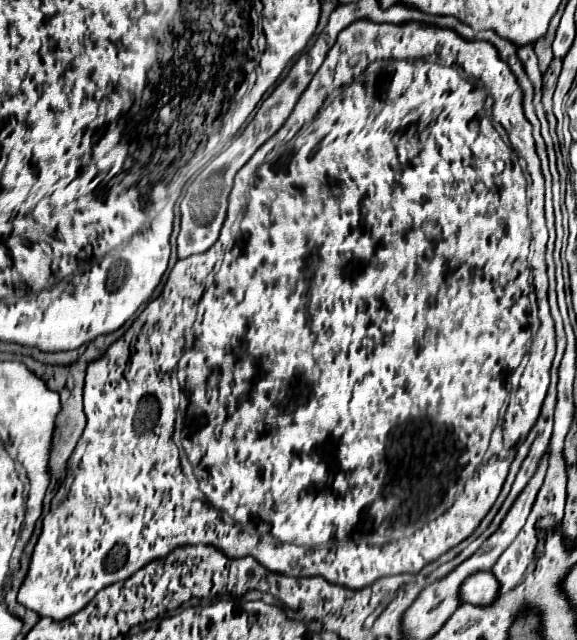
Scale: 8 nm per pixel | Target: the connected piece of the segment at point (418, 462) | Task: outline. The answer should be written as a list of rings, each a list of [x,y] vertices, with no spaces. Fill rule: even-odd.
[[[358,20],[358,22],[352,22],[352,24],[350,24],[350,26],[348,26],[348,28],[344,28],[344,30],[342,30],[342,32],[340,32],[340,34],[338,34],[338,40],[336,40],[336,44],[334,44],[334,46],[332,46],[332,50],[330,50],[330,52],[328,52],[328,56],[326,56],[326,60],[324,60],[324,64],[322,64],[322,66],[320,66],[320,70],[318,70],[318,72],[316,72],[316,74],[314,74],[314,78],[312,78],[312,82],[310,82],[310,86],[308,86],[308,88],[306,88],[306,92],[304,92],[304,94],[302,94],[302,98],[300,98],[300,100],[298,100],[298,106],[296,106],[296,112],[292,112],[292,114],[290,114],[290,118],[288,118],[288,122],[286,122],[286,124],[284,124],[284,126],[282,126],[282,128],[280,128],[280,130],[278,130],[278,132],[276,132],[276,134],[274,134],[274,136],[272,136],[272,138],[270,138],[270,140],[268,140],[268,142],[266,142],[266,144],[264,144],[264,146],[266,146],[266,148],[268,148],[268,152],[270,152],[270,154],[268,154],[268,156],[266,156],[266,158],[264,158],[264,162],[256,162],[256,164],[254,164],[254,166],[252,166],[252,170],[248,170],[248,168],[250,168],[250,164],[248,164],[248,166],[246,166],[246,168],[242,168],[242,170],[240,170],[240,174],[236,174],[236,176],[235,176],[235,178],[234,178],[234,188],[232,188],[232,194],[229,194],[229,197],[228,197],[228,209],[227,209],[227,216],[226,216],[226,219],[225,219],[225,221],[224,221],[224,224],[223,224],[223,226],[222,226],[222,229],[221,229],[221,231],[220,231],[220,234],[219,234],[219,237],[218,237],[218,240],[217,240],[217,241],[216,241],[216,242],[215,242],[215,244],[214,244],[214,245],[213,245],[213,246],[212,246],[212,247],[211,247],[211,248],[210,248],[210,250],[206,250],[206,252],[202,252],[202,254],[196,254],[196,256],[190,256],[190,257],[188,257],[188,258],[186,258],[186,259],[180,259],[180,260],[178,260],[178,261],[177,261],[177,263],[176,263],[176,264],[175,264],[175,266],[174,266],[174,267],[173,267],[173,269],[172,269],[172,271],[171,271],[171,272],[170,272],[170,276],[168,276],[168,280],[166,280],[166,284],[164,284],[164,288],[162,288],[162,294],[160,294],[160,296],[158,296],[158,298],[156,298],[156,300],[152,300],[152,302],[150,302],[150,304],[148,304],[148,306],[146,306],[146,310],[144,310],[144,312],[142,312],[142,314],[140,314],[140,316],[138,316],[138,320],[136,320],[136,324],[134,324],[134,326],[132,326],[132,327],[130,327],[130,330],[127,330],[127,331],[126,331],[126,332],[125,332],[125,333],[124,333],[124,335],[123,335],[123,336],[122,336],[122,338],[120,338],[120,340],[116,340],[116,342],[114,342],[114,344],[112,344],[112,346],[110,346],[110,348],[108,348],[108,350],[106,350],[106,352],[104,352],[104,356],[102,356],[102,358],[98,358],[98,360],[94,360],[94,362],[92,362],[92,364],[90,364],[90,366],[88,366],[88,370],[86,370],[86,384],[84,384],[84,412],[86,412],[86,420],[88,420],[88,422],[86,422],[86,428],[84,428],[84,434],[82,434],[82,436],[80,436],[80,440],[78,440],[78,446],[76,446],[76,450],[74,450],[74,452],[72,452],[72,456],[70,456],[70,460],[68,460],[68,468],[66,468],[66,480],[64,480],[64,484],[62,484],[62,494],[64,494],[64,496],[54,496],[54,500],[52,500],[52,506],[50,506],[50,512],[48,512],[48,514],[46,514],[46,518],[44,518],[44,520],[42,520],[42,534],[40,534],[40,538],[38,538],[38,542],[36,542],[36,546],[34,546],[34,552],[32,552],[32,558],[30,558],[30,568],[28,568],[28,574],[26,574],[26,578],[24,578],[24,582],[22,582],[22,586],[20,586],[20,590],[18,590],[18,602],[20,602],[20,604],[22,604],[22,606],[26,606],[26,608],[28,608],[28,610],[34,610],[34,612],[36,612],[36,614],[38,614],[38,616],[42,616],[42,618],[52,618],[52,620],[66,620],[66,618],[70,618],[70,616],[74,616],[74,614],[76,614],[76,612],[80,612],[80,610],[82,610],[82,608],[84,608],[84,606],[86,606],[86,604],[88,604],[88,602],[90,602],[90,600],[92,600],[92,598],[94,598],[94,596],[96,596],[96,594],[98,594],[98,592],[100,592],[100,590],[102,590],[102,588],[106,588],[106,586],[110,586],[110,584],[114,584],[114,582],[120,582],[120,580],[126,580],[126,578],[130,578],[130,576],[132,576],[132,574],[136,574],[136,572],[138,572],[138,570],[140,570],[140,568],[142,568],[142,566],[146,566],[146,564],[148,564],[148,562],[152,562],[152,560],[156,560],[156,558],[164,558],[164,556],[166,556],[166,554],[168,554],[168,552],[172,552],[172,550],[174,550],[174,548],[178,548],[178,546],[184,546],[184,544],[210,544],[210,546],[216,546],[216,548],[218,548],[218,550],[222,550],[222,552],[224,552],[224,554],[226,554],[226,556],[228,556],[228,558],[244,558],[244,556],[252,556],[252,558],[256,558],[256,560],[258,560],[258,562],[260,562],[260,564],[262,564],[262,566],[264,566],[264,568],[266,568],[266,570],[272,570],[272,572],[280,572],[280,574],[286,574],[286,576],[322,576],[322,578],[326,578],[326,580],[328,580],[328,582],[332,582],[332,584],[338,584],[338,586],[344,586],[344,588],[352,588],[352,590],[360,590],[360,588],[364,588],[364,586],[370,586],[370,584],[374,584],[374,582],[376,582],[376,578],[384,578],[384,576],[392,576],[392,574],[418,574],[418,572],[420,572],[420,570],[422,570],[422,568],[424,568],[424,566],[426,566],[426,564],[428,564],[428,562],[432,562],[432,560],[436,560],[436,558],[438,558],[438,556],[440,556],[440,554],[444,554],[444,552],[448,552],[448,550],[450,550],[450,548],[454,548],[454,546],[456,546],[456,544],[460,544],[460,542],[462,542],[462,540],[466,540],[466,538],[468,538],[468,536],[470,536],[470,534],[472,534],[472,532],[474,532],[474,530],[476,530],[476,526],[478,526],[478,524],[480,524],[480,520],[482,520],[482,518],[484,518],[484,516],[486,516],[486,514],[488,514],[488,510],[490,510],[490,508],[492,508],[492,504],[494,504],[494,502],[496,502],[496,498],[498,498],[498,494],[500,494],[500,490],[502,490],[502,484],[504,484],[504,480],[506,480],[506,474],[508,474],[508,466],[510,466],[510,462],[512,462],[512,460],[514,460],[514,452],[516,452],[516,442],[520,442],[520,440],[522,440],[522,438],[526,438],[526,434],[528,434],[528,432],[530,432],[530,428],[532,428],[532,426],[534,426],[534,422],[536,422],[536,420],[538,420],[538,416],[540,416],[540,408],[542,408],[542,402],[544,402],[544,398],[546,398],[546,390],[548,390],[548,384],[550,384],[550,366],[552,366],[552,360],[554,360],[554,350],[556,350],[556,340],[554,340],[554,338],[556,338],[556,336],[554,336],[554,320],[552,320],[552,316],[550,316],[550,308],[548,308],[548,294],[546,294],[546,292],[548,292],[548,287],[549,287],[549,284],[548,284],[548,276],[547,276],[547,264],[546,264],[546,257],[545,257],[545,255],[546,255],[546,244],[547,244],[547,241],[548,241],[548,229],[547,229],[547,225],[546,225],[546,219],[545,219],[545,210],[544,210],[544,194],[545,194],[545,187],[544,187],[544,177],[543,177],[543,174],[540,174],[540,172],[542,172],[542,170],[540,170],[540,160],[538,160],[538,156],[536,156],[536,148],[534,148],[534,138],[532,138],[532,126],[530,126],[530,122],[528,122],[528,120],[526,120],[526,116],[524,116],[524,112],[522,112],[522,90],[520,90],[520,86],[518,86],[518,82],[516,82],[516,78],[514,78],[514,74],[512,74],[512,70],[510,70],[510,68],[508,68],[508,64],[506,64],[506,62],[500,62],[500,56],[496,56],[496,54],[498,54],[498,52],[496,52],[496,50],[494,50],[494,48],[492,48],[492,46],[490,46],[490,44],[488,44],[488,42],[470,42],[470,40],[464,40],[464,38],[460,38],[460,36],[458,36],[458,34],[452,34],[452,30],[446,30],[446,28],[434,28],[434,26],[428,26],[428,24],[418,24],[418,22],[406,22],[406,24],[400,24],[400,26],[394,26],[394,24],[374,24],[374,22],[370,22],[370,20]],[[376,58],[414,58],[414,60],[376,60]],[[484,90],[486,90],[486,94],[490,94],[490,96],[492,96],[492,98],[494,98],[494,106],[492,106],[492,119],[493,119],[493,121],[494,121],[494,122],[498,122],[498,124],[501,124],[501,125],[502,125],[502,128],[504,128],[504,130],[505,130],[505,131],[506,131],[506,132],[507,132],[507,133],[508,133],[508,138],[509,138],[509,141],[510,141],[510,146],[511,146],[511,148],[510,148],[510,146],[506,146],[506,144],[504,144],[504,140],[502,140],[502,138],[500,138],[500,134],[498,134],[498,132],[496,132],[496,130],[494,130],[494,126],[492,126],[492,124],[490,124],[490,118],[478,118],[478,114],[486,114],[486,110],[484,110],[484,100],[486,100],[486,94],[484,94]],[[530,318],[531,318],[531,319],[532,319],[532,318],[535,318],[535,319],[537,319],[537,321],[539,321],[539,323],[540,323],[540,328],[538,328],[538,330],[537,330],[537,332],[536,332],[536,336],[534,336],[534,340],[532,340],[532,334],[530,334],[530,328],[528,328],[528,323],[530,323]],[[524,354],[526,354],[526,356],[525,356],[525,357],[527,357],[527,358],[528,358],[528,359],[527,359],[527,361],[528,361],[528,364],[527,364],[527,362],[526,362],[526,368],[525,368],[525,367],[519,367],[519,366],[518,366],[518,364],[520,364],[520,362],[522,362],[522,358],[523,358],[523,359],[524,359],[524,358],[525,358],[525,357],[524,357]],[[124,366],[126,366],[126,400],[124,400]],[[507,403],[508,403],[508,408],[506,408],[506,414],[504,414],[504,422],[502,422],[502,428],[504,428],[504,438],[506,438],[506,442],[508,442],[508,444],[510,444],[510,448],[506,448],[506,450],[504,450],[504,452],[501,452],[501,451],[502,451],[502,449],[503,449],[503,431],[502,431],[502,428],[495,428],[495,429],[494,429],[494,426],[496,426],[496,422],[498,422],[498,412],[500,412],[500,410],[501,410],[501,409],[502,409],[502,407],[507,407]],[[178,406],[179,406],[179,409],[180,409],[180,410],[182,410],[182,416],[183,416],[183,418],[184,418],[184,423],[185,423],[185,428],[186,428],[186,430],[187,430],[187,433],[188,433],[188,434],[192,434],[192,444],[196,444],[196,442],[198,442],[198,446],[196,446],[196,448],[198,448],[198,450],[194,450],[194,452],[192,452],[192,454],[190,454],[190,458],[188,458],[188,456],[186,456],[186,460],[184,460],[184,454],[180,454],[180,450],[182,450],[182,444],[180,444],[180,440],[178,440],[178,438],[174,438],[174,434],[173,434],[173,433],[175,433],[175,432],[178,432],[178,431],[177,431],[177,430],[176,430],[176,427],[175,427],[175,426],[174,426],[174,425],[175,425],[175,424],[176,424],[176,418],[177,418],[177,416],[176,416],[176,409],[177,409],[177,408],[178,408]],[[220,514],[228,514],[228,516],[230,516],[230,518],[232,518],[232,520],[234,520],[234,522],[220,522]]]

